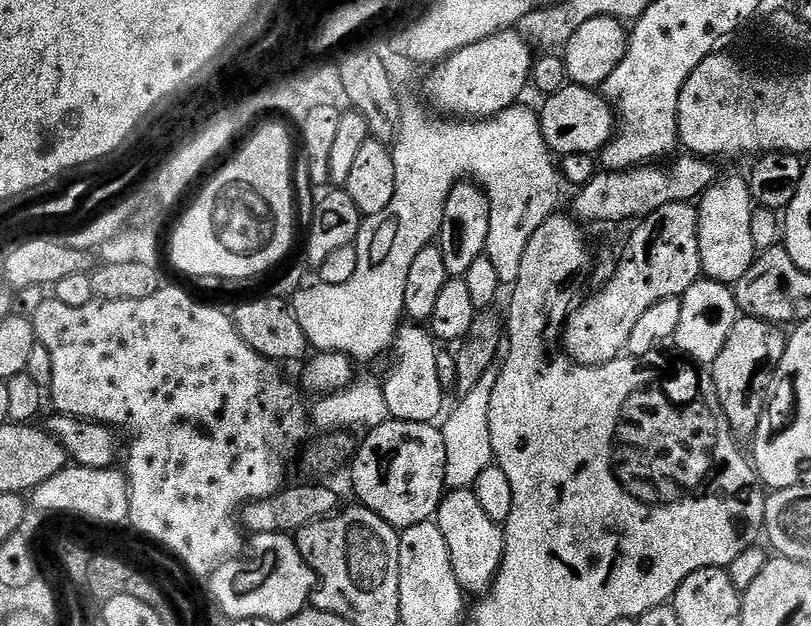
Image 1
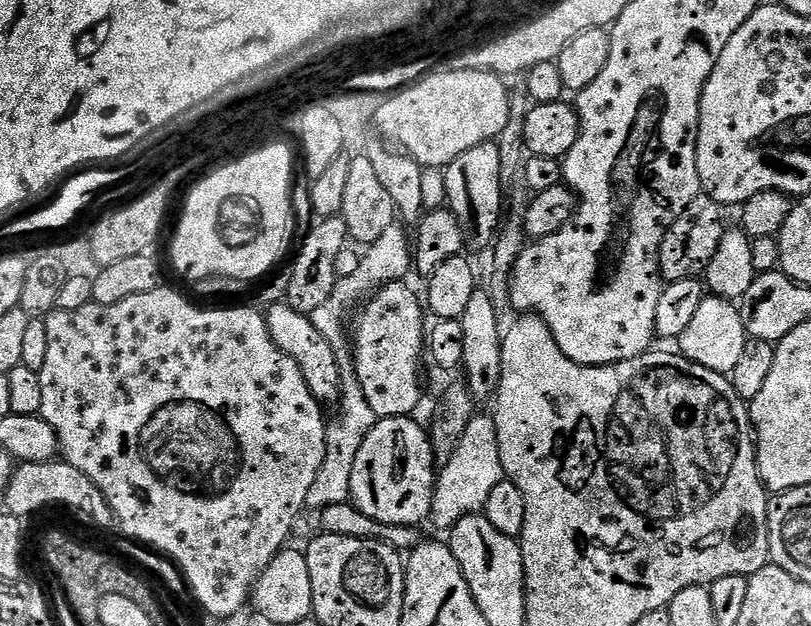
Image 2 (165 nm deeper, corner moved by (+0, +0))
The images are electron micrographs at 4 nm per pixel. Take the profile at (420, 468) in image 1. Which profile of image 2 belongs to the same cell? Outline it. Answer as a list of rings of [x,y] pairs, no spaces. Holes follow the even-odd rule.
[[[385,416],[377,419],[376,425],[370,430],[370,434],[366,434],[362,442],[362,450],[358,450],[358,459],[354,461],[354,475],[350,478],[352,487],[350,500],[358,510],[362,510],[362,514],[383,524],[420,526],[431,514],[437,473],[436,455],[432,453],[425,425],[419,424],[412,416]]]

